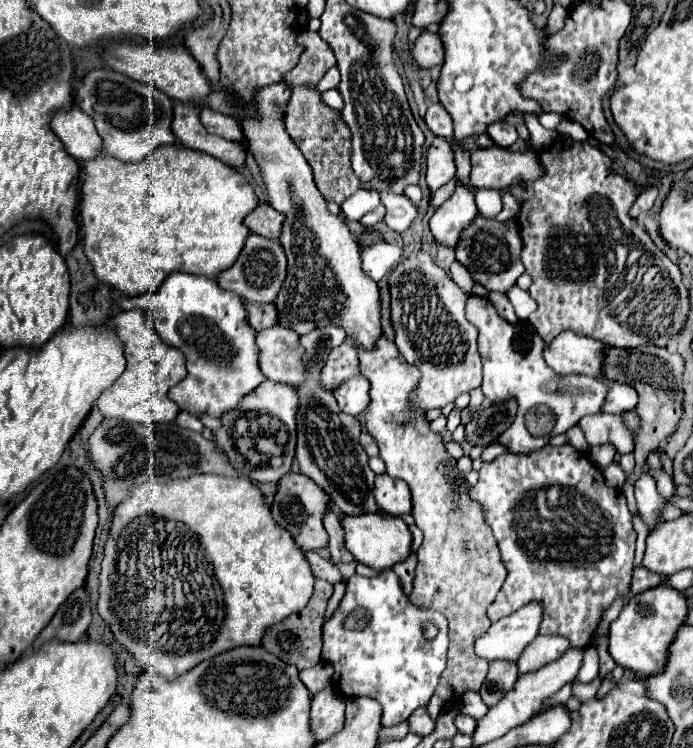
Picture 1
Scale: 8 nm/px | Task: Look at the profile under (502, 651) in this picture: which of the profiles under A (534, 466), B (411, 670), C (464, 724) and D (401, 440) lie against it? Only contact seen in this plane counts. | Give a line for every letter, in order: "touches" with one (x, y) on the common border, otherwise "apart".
A: touches (521, 607)
B: apart
C: apart
D: touches (474, 644)

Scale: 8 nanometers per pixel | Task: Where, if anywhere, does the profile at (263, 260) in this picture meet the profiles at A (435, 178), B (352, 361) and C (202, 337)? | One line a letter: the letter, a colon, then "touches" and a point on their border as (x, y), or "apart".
A: apart
B: apart
C: touches (230, 291)

